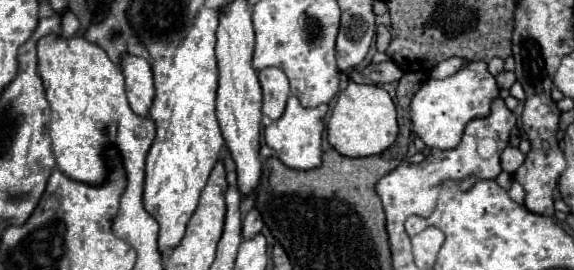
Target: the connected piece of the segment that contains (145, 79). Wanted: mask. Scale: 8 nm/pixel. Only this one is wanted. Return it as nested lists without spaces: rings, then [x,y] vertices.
[[[122,56],[122,72],[126,76],[126,94],[132,110],[138,116],[148,116],[154,102],[154,78],[152,66],[146,58],[140,56]]]

